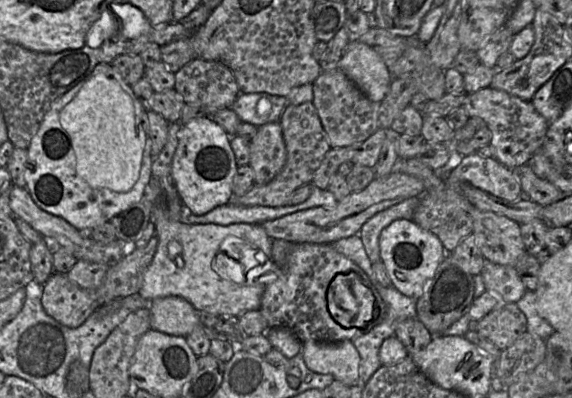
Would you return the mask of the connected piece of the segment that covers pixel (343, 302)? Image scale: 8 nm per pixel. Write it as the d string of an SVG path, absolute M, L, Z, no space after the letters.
M339 273L328 286L327 305L341 326L363 328L372 320L374 296L357 273Z

